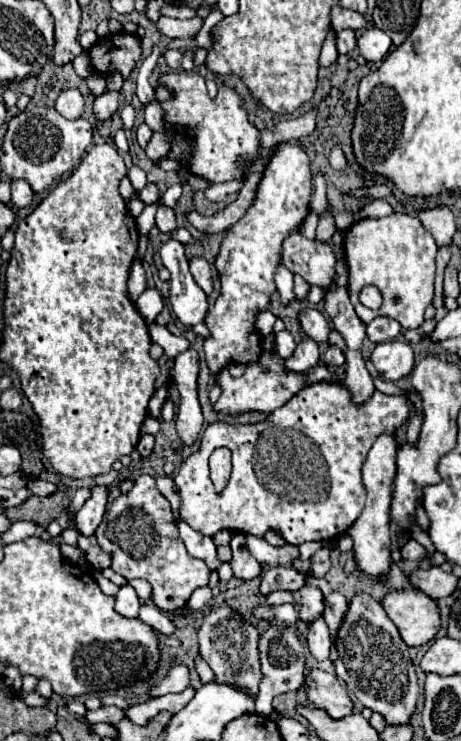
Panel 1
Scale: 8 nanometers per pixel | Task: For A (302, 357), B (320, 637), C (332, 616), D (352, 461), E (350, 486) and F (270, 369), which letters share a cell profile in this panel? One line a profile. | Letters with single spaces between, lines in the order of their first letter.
A
B
C
D E
F

